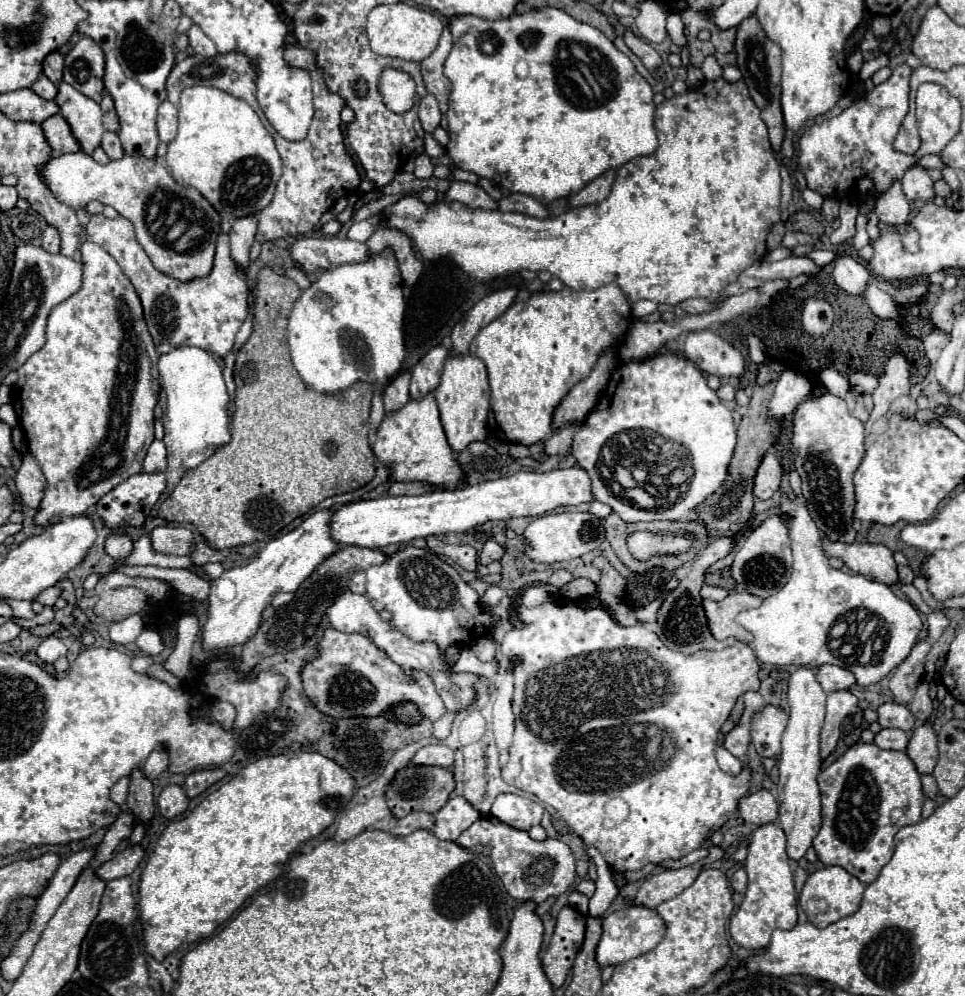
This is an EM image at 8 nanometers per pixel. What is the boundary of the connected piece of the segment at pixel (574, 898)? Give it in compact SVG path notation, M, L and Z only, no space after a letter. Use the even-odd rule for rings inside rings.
M572 891L572 893L568 895L568 903L570 903L570 907L574 907L576 911L580 911L582 915L588 913L588 897L586 897L586 895L582 895L582 893L578 893L578 891Z

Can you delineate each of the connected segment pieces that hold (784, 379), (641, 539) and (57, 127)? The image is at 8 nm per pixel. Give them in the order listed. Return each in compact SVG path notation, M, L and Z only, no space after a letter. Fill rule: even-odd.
M785 370L776 381L774 395L768 403L768 417L770 421L784 419L788 413L792 413L800 401L805 400L812 390L812 383L803 375L793 370Z
M634 531L626 537L626 545L636 561L648 561L654 555L680 555L692 543L692 535L674 535L670 531Z
M58 113L52 115L42 123L42 131L46 137L46 143L52 147L52 155L62 155L62 153L76 153L80 151L78 141L74 139L66 119Z

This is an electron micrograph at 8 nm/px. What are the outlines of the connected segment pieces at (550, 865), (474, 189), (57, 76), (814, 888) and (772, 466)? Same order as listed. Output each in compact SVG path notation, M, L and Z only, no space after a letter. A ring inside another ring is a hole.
M480 817L474 821L456 841L458 845L472 849L474 845L482 843L484 847L490 849L490 859L494 863L496 875L504 883L504 889L508 891L510 897L514 897L518 903L534 901L542 903L548 897L558 897L566 893L576 877L574 871L574 857L572 851L566 843L558 839L546 839L546 841L534 841L528 837L526 831L514 829L506 823L494 825L490 819Z
M452 181L446 201L460 201L472 209L496 209L498 203L480 187L464 181Z
M54 51L44 59L44 75L54 83L60 85L62 83L62 69L64 69L64 57Z
M838 865L824 867L824 869L814 871L806 879L806 885L798 897L798 903L800 903L800 907L806 913L810 923L814 923L816 927L826 927L826 925L830 925L842 917L856 913L856 909L860 907L864 889L866 889L866 885L860 883L854 875L850 875L846 869L842 869Z
M768 451L762 457L756 477L754 477L754 495L758 499L770 499L774 495L774 491L778 491L780 479L782 479L782 467L780 467L776 455L772 451Z

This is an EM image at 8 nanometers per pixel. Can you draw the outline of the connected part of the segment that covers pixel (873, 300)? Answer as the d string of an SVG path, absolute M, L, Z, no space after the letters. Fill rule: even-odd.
M872 281L866 283L866 291L862 291L862 299L868 303L868 307L878 315L878 317L890 317L890 319L898 319L898 305L892 301L892 297L884 291L880 291Z

